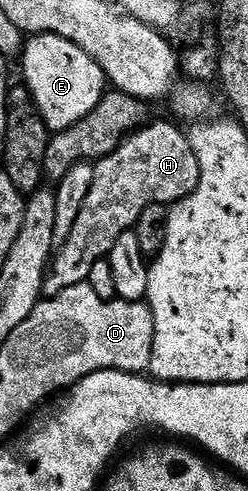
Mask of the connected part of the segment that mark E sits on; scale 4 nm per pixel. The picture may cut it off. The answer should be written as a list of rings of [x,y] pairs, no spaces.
[[[38,33],[25,40],[20,53],[25,86],[31,91],[49,132],[69,129],[90,113],[104,97],[108,80],[98,63],[77,44],[53,33]]]

